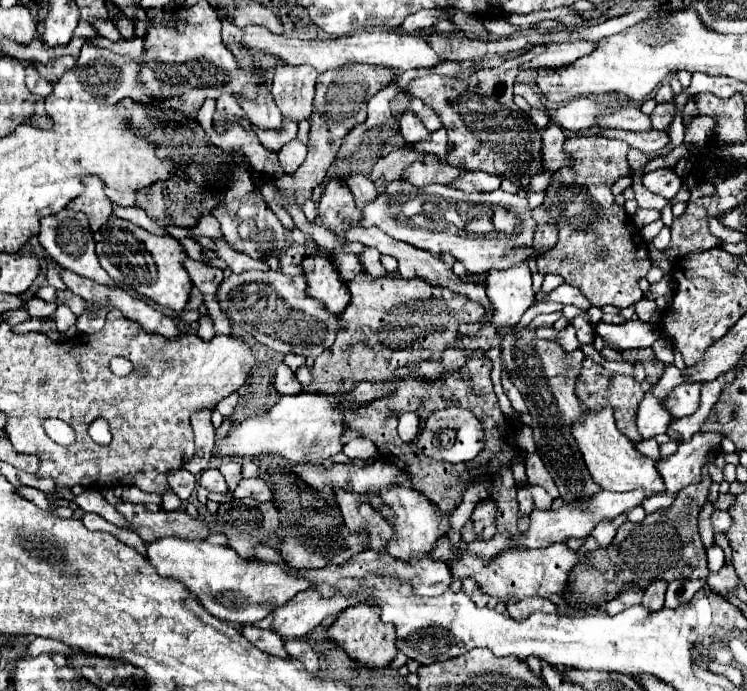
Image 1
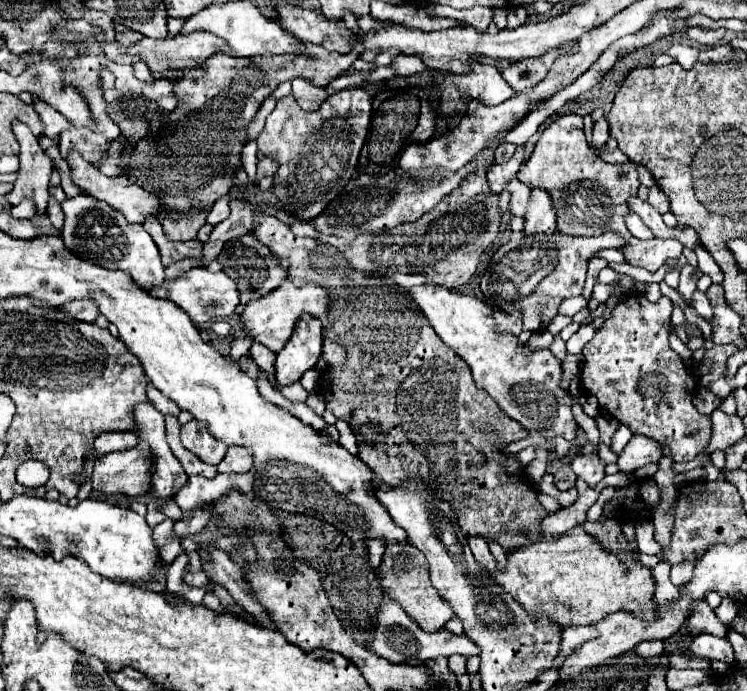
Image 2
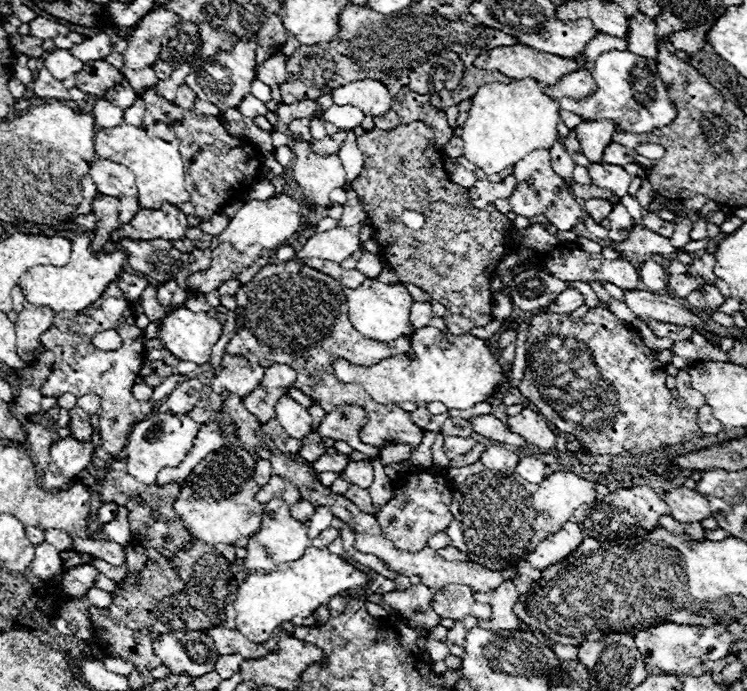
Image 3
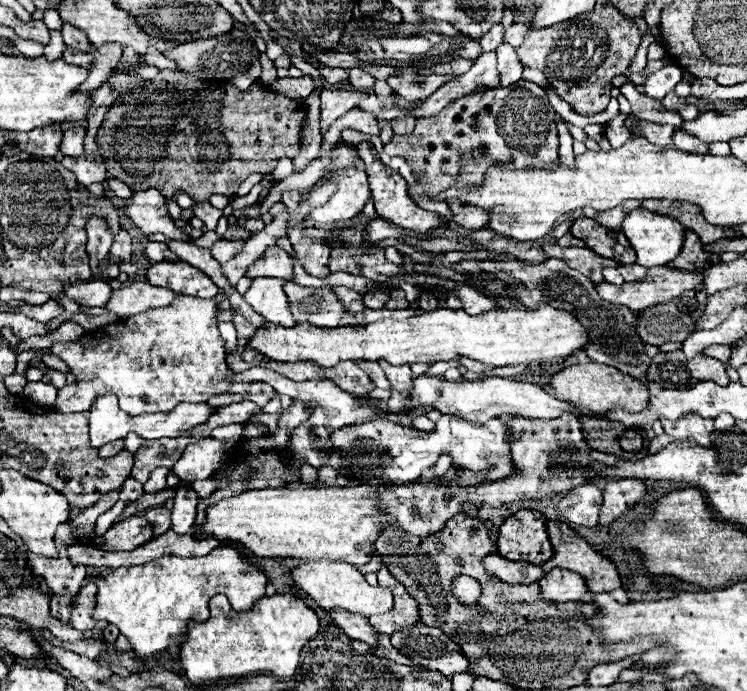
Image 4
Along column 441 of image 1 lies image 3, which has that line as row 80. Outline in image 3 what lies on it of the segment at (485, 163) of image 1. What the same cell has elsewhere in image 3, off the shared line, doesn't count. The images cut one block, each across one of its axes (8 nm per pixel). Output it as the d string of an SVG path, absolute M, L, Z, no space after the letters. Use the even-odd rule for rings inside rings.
M86 62L84 70L76 74L76 86L88 94L102 98L108 88L120 82L120 70L108 62Z

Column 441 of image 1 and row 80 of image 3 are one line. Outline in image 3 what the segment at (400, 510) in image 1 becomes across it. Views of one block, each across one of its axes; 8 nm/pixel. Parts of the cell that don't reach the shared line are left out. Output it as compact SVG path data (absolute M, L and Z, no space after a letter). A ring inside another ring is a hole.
M534 78L512 80L510 84L486 84L472 98L472 108L462 126L464 156L482 168L486 174L496 174L532 150L550 150L556 142L556 126L560 122L557 100L544 94Z

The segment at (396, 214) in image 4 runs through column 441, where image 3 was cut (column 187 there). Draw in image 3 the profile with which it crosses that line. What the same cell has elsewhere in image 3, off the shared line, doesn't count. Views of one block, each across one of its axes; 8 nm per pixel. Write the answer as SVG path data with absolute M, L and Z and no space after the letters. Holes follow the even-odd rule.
M166 204L160 210L140 210L128 224L122 224L116 232L112 232L112 242L120 238L130 240L184 240L184 232L188 228L186 214L172 204Z

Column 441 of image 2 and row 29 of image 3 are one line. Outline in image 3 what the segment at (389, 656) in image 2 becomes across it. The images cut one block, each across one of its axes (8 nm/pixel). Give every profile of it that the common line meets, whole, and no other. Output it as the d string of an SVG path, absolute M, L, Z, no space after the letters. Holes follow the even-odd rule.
M634 14L630 18L630 36L628 36L628 50L654 60L658 56L658 40L656 40L656 24L652 18L644 14Z

